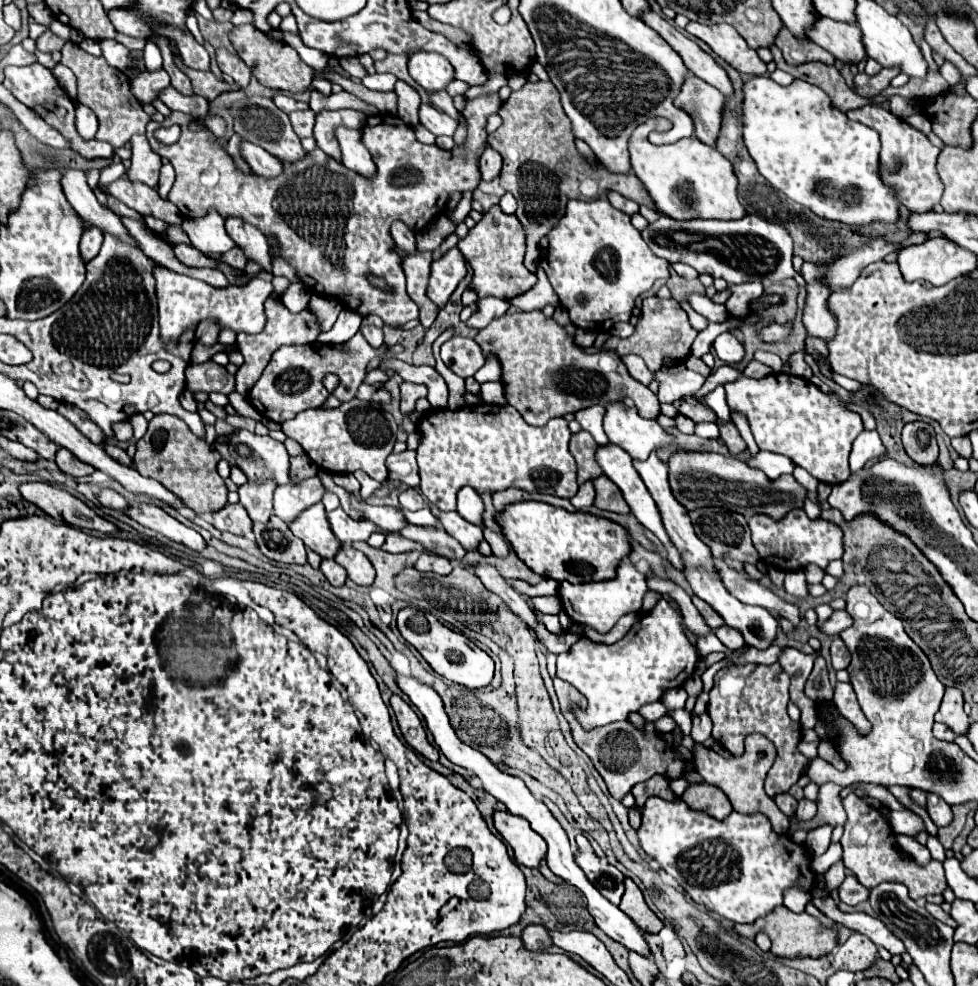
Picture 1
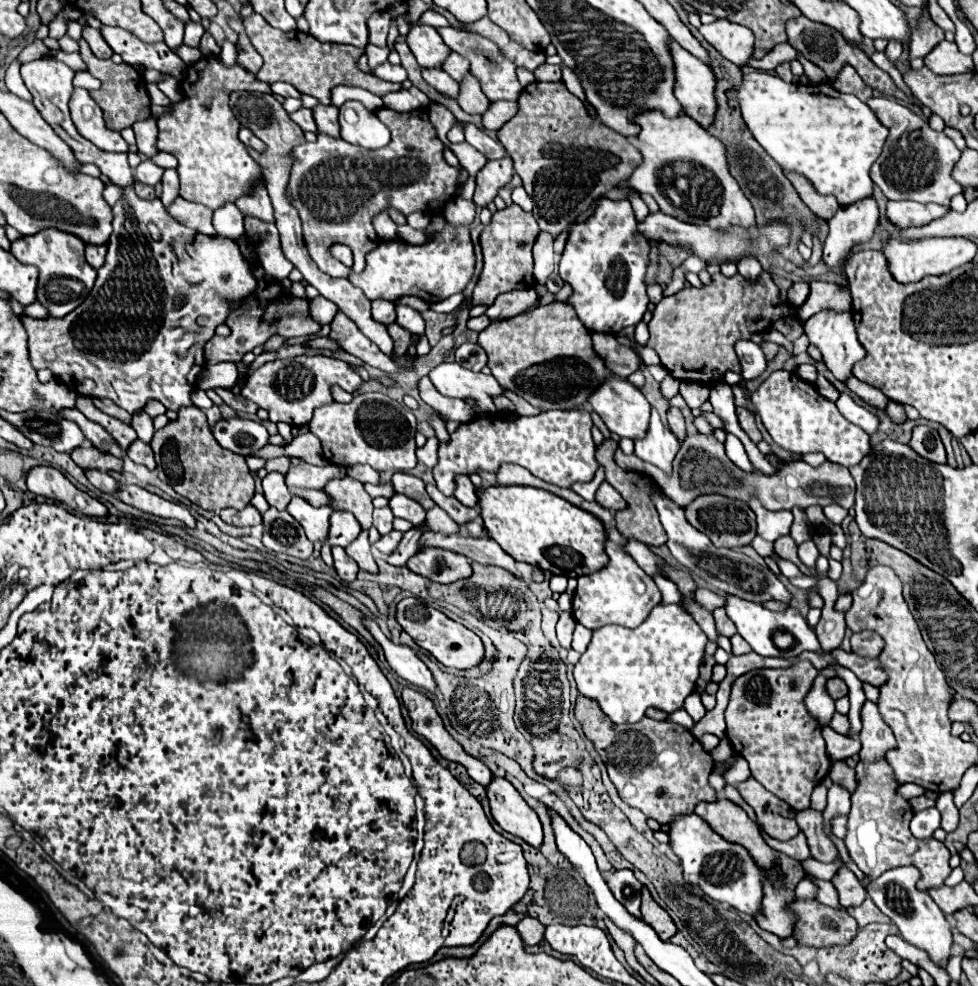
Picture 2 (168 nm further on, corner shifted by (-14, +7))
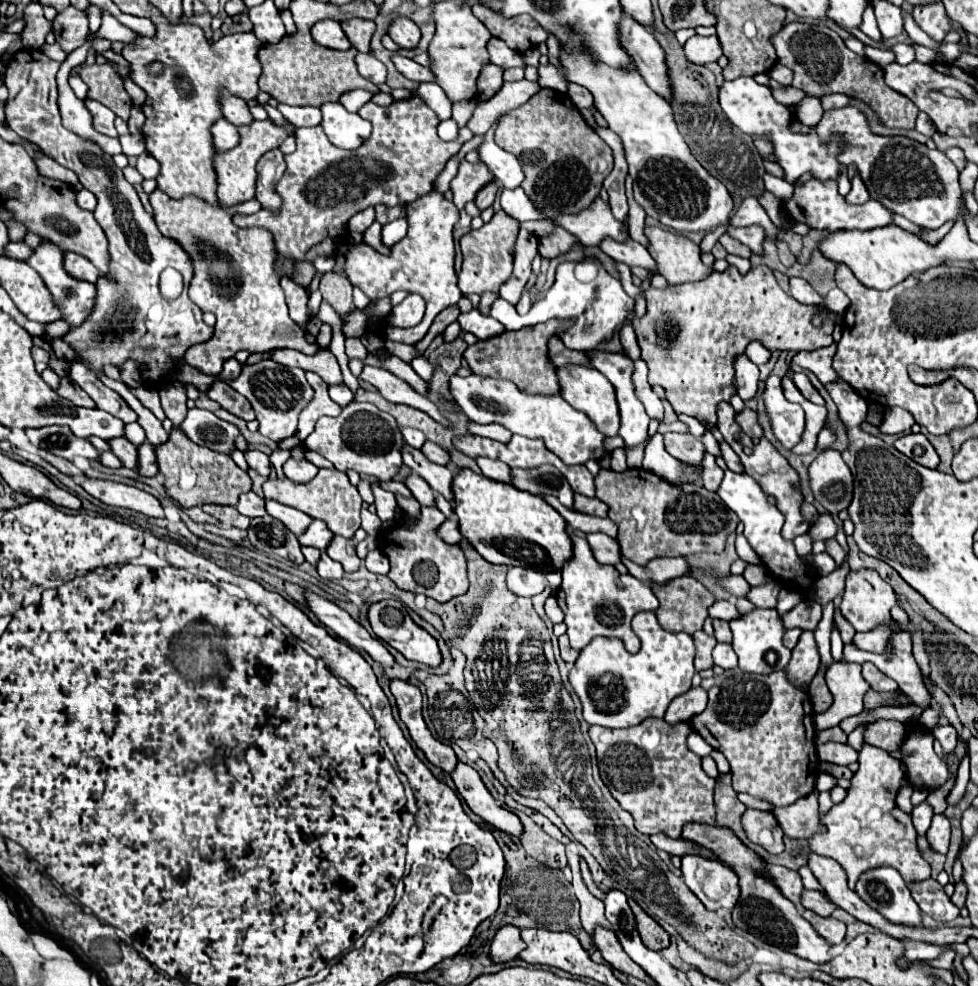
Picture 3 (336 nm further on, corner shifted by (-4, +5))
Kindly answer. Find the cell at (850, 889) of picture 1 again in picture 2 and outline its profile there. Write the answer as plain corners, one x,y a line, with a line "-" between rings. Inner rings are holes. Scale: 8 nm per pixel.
840,867
840,871
836,873
836,877
832,879
834,887
838,889
840,895
840,903
848,909
848,907
856,907
866,899
866,889
860,883
860,879
848,869
848,867

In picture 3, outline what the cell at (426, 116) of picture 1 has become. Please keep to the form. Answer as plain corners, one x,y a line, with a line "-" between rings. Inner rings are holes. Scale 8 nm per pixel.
498,121
491,127
486,133
486,139
484,143
480,145
480,159
488,165
488,169
496,175
496,179
502,183
502,187
508,187
508,189
516,189
522,185
524,181
524,173
522,173
522,165
520,161
500,149
496,143
494,143
494,132
497,127

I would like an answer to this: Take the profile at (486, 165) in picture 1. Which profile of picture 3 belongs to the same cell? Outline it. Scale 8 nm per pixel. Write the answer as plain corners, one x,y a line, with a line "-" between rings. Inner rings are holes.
490,183
490,185
486,185
478,195
476,195
476,207
480,209
480,211
484,211
484,209
488,209
492,203
494,203
494,197
496,197
496,193
498,193
498,183

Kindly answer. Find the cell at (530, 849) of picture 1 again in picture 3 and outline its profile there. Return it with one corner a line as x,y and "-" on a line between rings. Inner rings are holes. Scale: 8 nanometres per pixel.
458,763
454,767
454,771
450,773
450,777
452,777
452,781
454,781
456,791
460,793
460,797
466,801
466,805
478,817
482,817
494,829
500,829
500,831
504,831
508,835
520,837
520,833
522,833
520,819
512,811
500,807
494,801
494,797
490,795
490,791
480,781
480,775
478,775
476,769
472,769
470,765

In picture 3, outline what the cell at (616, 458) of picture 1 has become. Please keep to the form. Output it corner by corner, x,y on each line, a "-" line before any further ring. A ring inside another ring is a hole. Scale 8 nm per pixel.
728,575
726,579
718,579
716,577
716,583
720,585
720,587
724,587
724,589
728,589
734,597
746,597
746,593
748,593
748,589
750,589
750,585
746,583
746,579
740,575
740,577
734,577
734,575

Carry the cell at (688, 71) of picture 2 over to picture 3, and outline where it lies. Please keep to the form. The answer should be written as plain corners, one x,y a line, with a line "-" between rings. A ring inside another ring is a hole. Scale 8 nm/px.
622,15
622,21
618,23
618,35
622,41
622,47
626,47
626,53
630,53
630,59
636,65
636,71
642,75
646,85
654,89
658,95
662,95
666,101
672,97
672,87
666,75
666,63
664,63
664,51
658,45
658,41
650,35
650,31
634,21
630,15

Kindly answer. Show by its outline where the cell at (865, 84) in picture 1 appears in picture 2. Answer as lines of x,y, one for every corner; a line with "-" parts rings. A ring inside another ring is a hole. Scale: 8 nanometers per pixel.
924,13
920,19
920,27
912,31
908,61
916,57
926,57
942,39
944,39
944,31
936,27
936,23
932,23
932,19

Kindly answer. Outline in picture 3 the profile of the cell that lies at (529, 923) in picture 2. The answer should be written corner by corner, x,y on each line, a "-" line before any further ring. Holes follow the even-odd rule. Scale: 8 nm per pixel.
506,925
498,929
494,935
494,941
490,945
490,959
496,963
508,963
518,957
518,951
522,951
522,937
520,929

